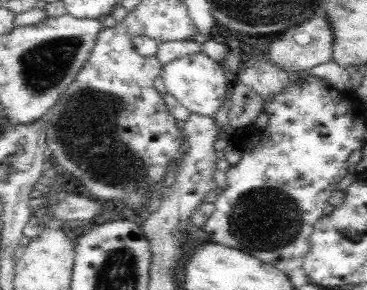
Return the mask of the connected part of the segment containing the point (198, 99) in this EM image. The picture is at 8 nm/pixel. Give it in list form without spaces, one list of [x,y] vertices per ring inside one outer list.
[[[201,50],[199,53],[185,55],[170,61],[160,69],[160,76],[168,93],[172,94],[187,110],[203,116],[217,113],[226,99],[226,90],[232,84],[228,72],[215,60],[206,56]]]

